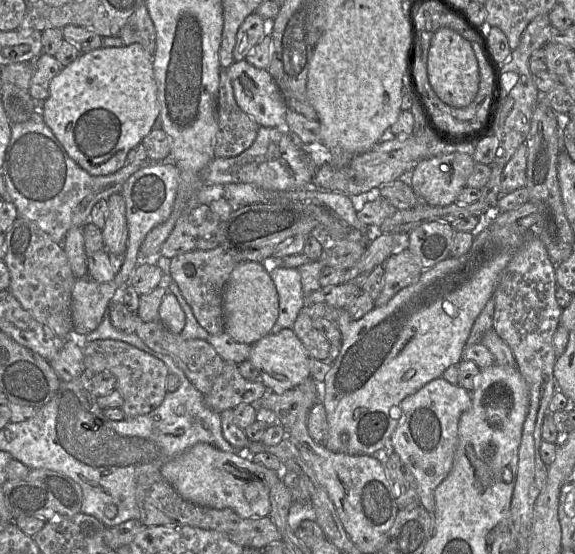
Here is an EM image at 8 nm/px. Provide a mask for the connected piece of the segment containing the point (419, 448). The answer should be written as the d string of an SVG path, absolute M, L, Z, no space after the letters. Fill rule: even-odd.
M442 377L432 380L416 393L405 397L400 404L401 416L390 438L390 448L411 471L420 505L431 515L435 512L435 490L453 467L460 417L471 406L469 392L459 385L448 383Z

